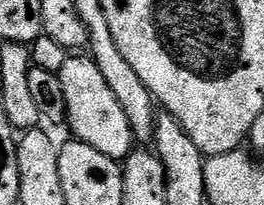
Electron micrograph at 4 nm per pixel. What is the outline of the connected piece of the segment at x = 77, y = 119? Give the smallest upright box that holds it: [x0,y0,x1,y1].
[59,56,134,158]

